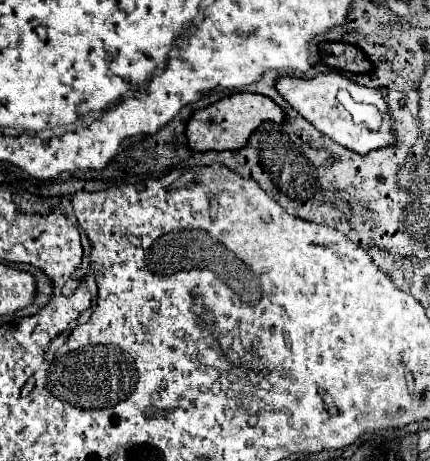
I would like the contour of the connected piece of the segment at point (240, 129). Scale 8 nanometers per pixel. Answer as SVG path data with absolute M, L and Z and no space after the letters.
M238 92L232 96L226 96L206 108L196 110L190 120L186 122L186 140L188 146L196 152L206 150L236 150L242 148L248 142L248 136L264 122L264 120L284 120L284 112L280 106L276 106L268 96L262 94L250 94L250 92Z

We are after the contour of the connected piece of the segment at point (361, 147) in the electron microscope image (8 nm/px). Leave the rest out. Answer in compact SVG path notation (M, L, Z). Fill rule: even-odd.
M326 72L326 74L316 74L314 78L296 78L296 76L280 76L274 84L274 88L278 90L278 94L296 110L300 112L302 118L306 118L316 130L320 130L322 134L326 134L328 138L332 138L334 142L358 152L358 154L368 154L370 150L376 150L376 148L382 148L382 146L388 146L394 142L394 136L392 136L392 118L388 116L388 106L384 104L384 98L380 98L380 92L374 92L372 88L366 88L366 86L360 86L348 78L344 78L342 74L338 72ZM338 90L348 90L350 96L354 96L356 100L362 100L362 102L370 102L370 104L376 104L382 114L384 114L384 130L378 130L378 132L370 132L364 124L356 126L352 122L352 116L348 114L348 110L336 100L336 92Z

